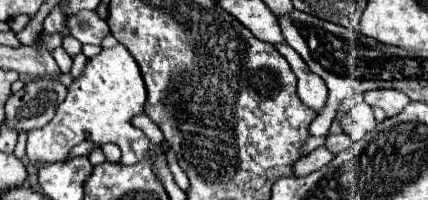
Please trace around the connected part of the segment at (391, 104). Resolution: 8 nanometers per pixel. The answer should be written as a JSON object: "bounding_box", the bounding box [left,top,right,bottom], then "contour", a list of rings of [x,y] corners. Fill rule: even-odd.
{"bounding_box":[364,90,410,118],"contour":[[[370,90],[364,94],[364,100],[372,108],[382,108],[388,118],[400,114],[410,102],[410,98],[400,90]]]}

